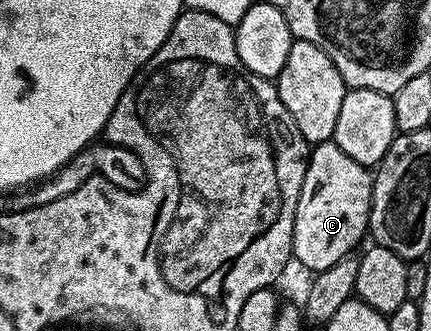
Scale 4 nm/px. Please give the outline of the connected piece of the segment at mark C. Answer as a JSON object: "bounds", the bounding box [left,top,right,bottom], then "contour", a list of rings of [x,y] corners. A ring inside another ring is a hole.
{"bounds":[292,142,372,272],"contour":[[[321,142],[311,147],[294,216],[292,258],[295,261],[300,261],[311,272],[319,272],[355,251],[352,249],[369,233],[372,179],[369,167],[350,160],[335,142]]]}

